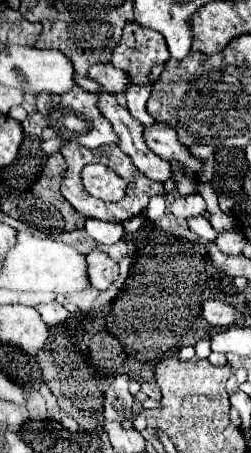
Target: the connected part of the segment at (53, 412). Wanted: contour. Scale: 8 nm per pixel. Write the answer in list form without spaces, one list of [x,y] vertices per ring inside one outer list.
[[[42,383],[42,385],[40,386],[39,392],[46,400],[47,418],[51,420],[58,420],[59,416],[63,413],[63,411],[60,410],[59,404],[56,401],[55,396],[44,383]]]

